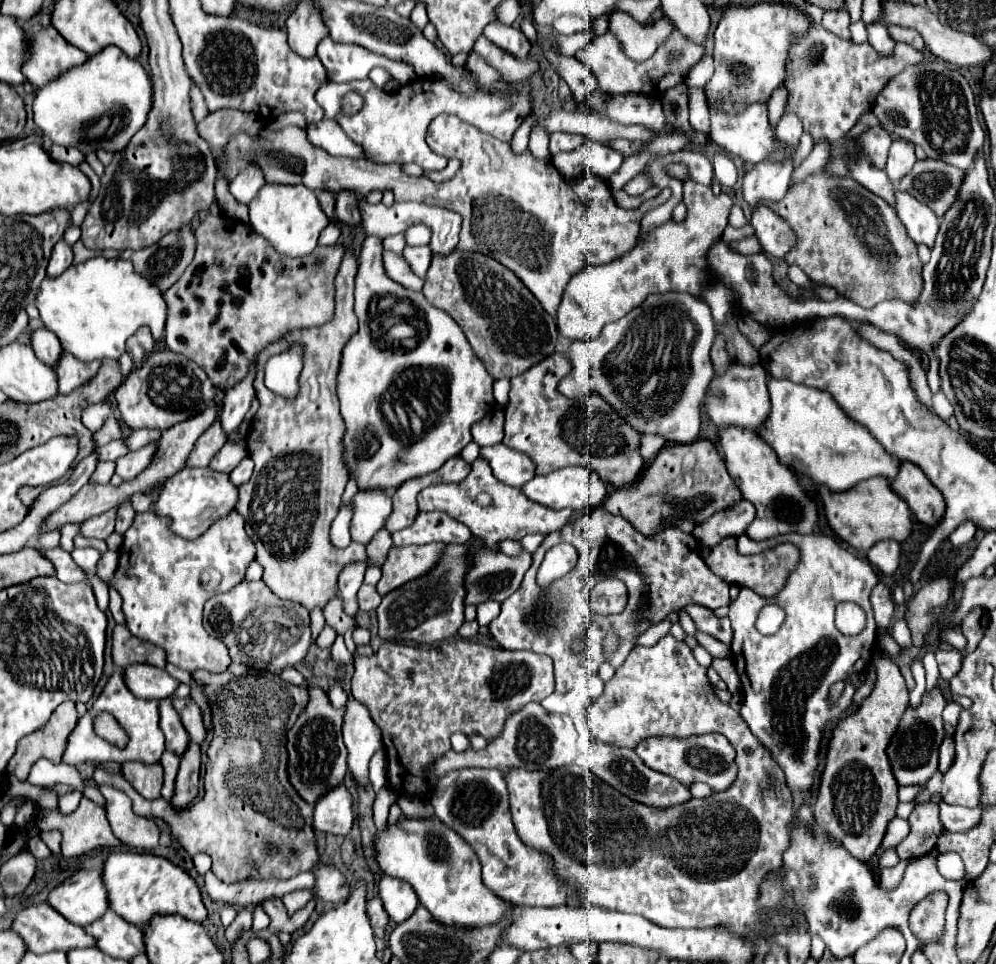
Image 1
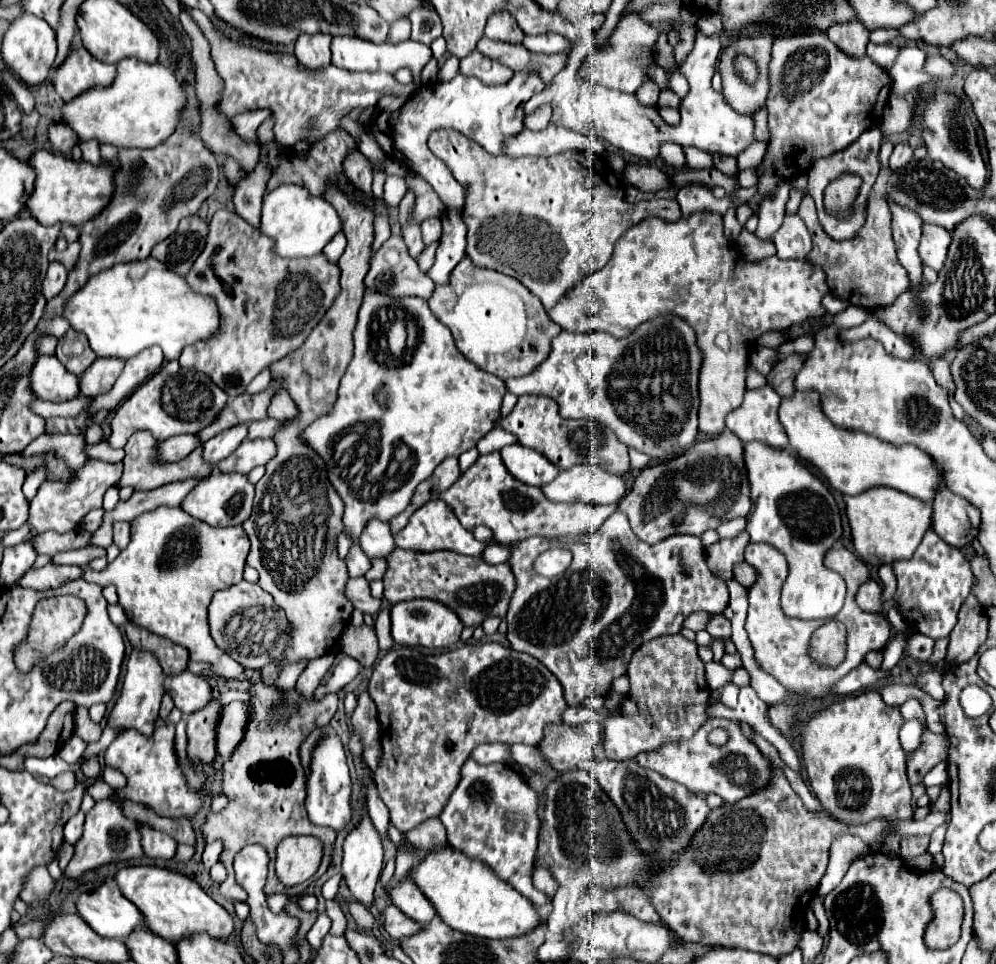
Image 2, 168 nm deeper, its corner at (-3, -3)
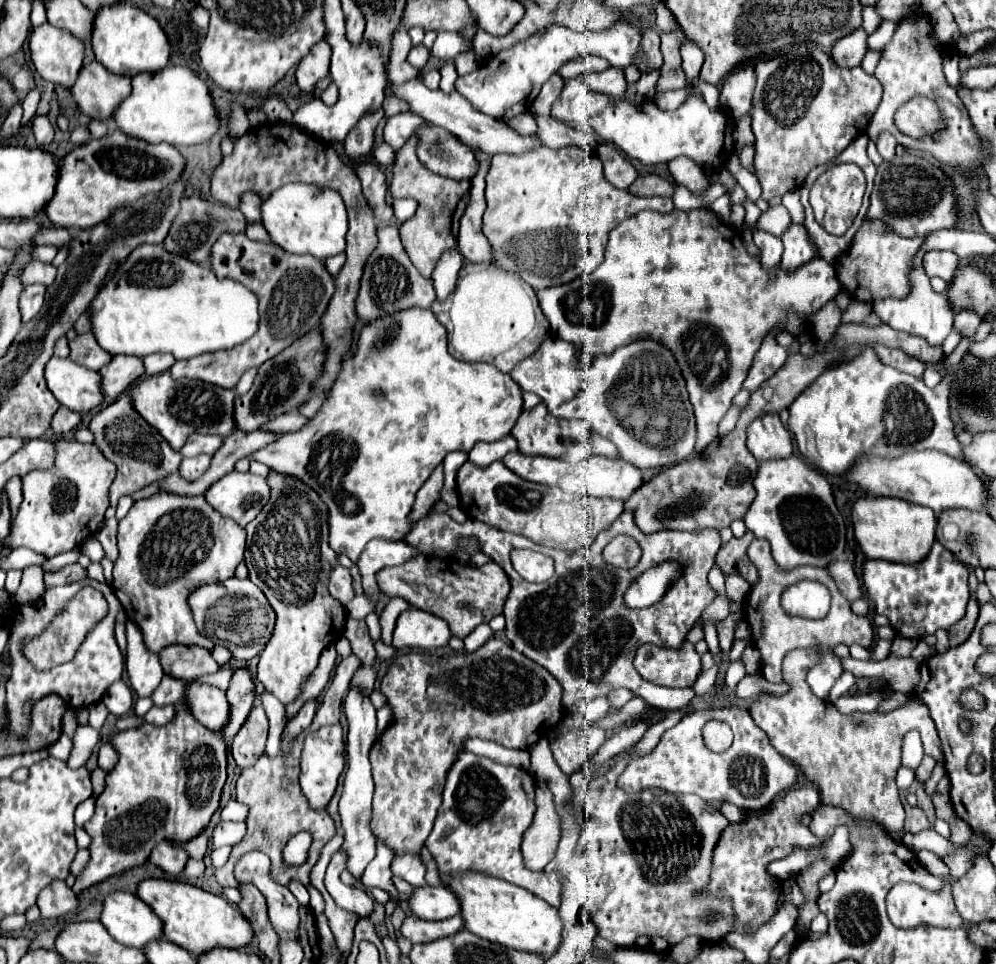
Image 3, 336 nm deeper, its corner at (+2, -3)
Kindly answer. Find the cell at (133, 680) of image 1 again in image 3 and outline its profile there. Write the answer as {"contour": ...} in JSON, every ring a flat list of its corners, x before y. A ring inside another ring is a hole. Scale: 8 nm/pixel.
{"contour":[[193,680,187,684,183,696,189,712,193,712,193,718,205,724,205,728,221,730,225,726,229,716,229,704,223,690]]}

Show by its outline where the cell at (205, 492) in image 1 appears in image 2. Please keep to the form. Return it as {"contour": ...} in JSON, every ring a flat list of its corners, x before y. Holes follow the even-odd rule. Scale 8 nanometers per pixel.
{"contour":[[214,470,204,482,186,496,182,502,182,510,190,512,190,516,206,520,210,526,236,526,244,524,252,514,254,504,254,486,248,482,244,474,224,474,220,470]]}

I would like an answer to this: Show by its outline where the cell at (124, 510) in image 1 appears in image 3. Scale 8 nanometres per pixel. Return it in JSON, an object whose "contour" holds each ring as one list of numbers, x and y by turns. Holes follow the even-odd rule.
{"contour":[[109,518,109,520,103,520,101,522,101,528,97,528,95,532,95,538,101,542,103,550,105,550,105,556,109,560,117,560,117,518]]}

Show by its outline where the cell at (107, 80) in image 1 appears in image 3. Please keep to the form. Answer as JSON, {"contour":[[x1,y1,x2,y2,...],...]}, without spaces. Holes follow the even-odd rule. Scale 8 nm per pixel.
{"contour":[[165,66,161,72,139,72,131,76,131,94,117,106,111,118,111,126,145,140,147,144,173,144,193,146,207,142,217,130,217,116,211,104,207,84,185,66]]}

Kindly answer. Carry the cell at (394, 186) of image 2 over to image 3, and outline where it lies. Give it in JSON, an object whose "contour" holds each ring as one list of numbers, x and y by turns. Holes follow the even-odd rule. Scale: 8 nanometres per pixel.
{"contour":[[381,142,381,144,377,146,375,156,377,156,377,162,379,162,381,166,393,166,393,164,395,164,395,152,393,152,393,148,391,148,389,144,385,144,385,142]]}

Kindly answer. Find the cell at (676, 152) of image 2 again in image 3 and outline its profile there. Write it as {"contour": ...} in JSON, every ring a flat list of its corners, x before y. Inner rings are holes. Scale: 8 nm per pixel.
{"contour":[[679,156,679,158,671,160,669,162,669,172,671,172,673,180,687,186,691,192,701,192,709,186,707,172,687,156]]}

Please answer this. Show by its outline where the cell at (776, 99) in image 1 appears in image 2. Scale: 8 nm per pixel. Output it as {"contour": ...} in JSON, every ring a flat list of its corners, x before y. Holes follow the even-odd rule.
{"contour":[[760,108,754,114,754,140,768,140,768,126,766,126,766,108]]}

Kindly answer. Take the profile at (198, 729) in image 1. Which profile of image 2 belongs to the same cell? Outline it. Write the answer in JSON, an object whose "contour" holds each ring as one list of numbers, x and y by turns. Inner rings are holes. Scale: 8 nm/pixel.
{"contour":[[234,700,224,710,232,712,222,714,222,720,218,724,218,756,228,760,246,734,246,724,250,722,250,708,248,702]]}

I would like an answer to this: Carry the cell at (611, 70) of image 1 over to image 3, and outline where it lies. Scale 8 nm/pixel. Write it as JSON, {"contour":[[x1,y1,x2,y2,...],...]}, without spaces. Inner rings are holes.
{"contour":[[607,68,603,72,583,74,581,80,585,82,585,86,589,90,597,90,597,92,603,92,603,94,609,94,615,98,623,98,627,92,625,74,623,74,623,70,617,70,617,68]]}

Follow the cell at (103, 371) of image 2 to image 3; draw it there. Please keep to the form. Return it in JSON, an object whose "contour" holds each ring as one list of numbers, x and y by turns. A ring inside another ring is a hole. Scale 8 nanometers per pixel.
{"contour":[[113,356,111,362,99,370,101,374,101,390,107,400,115,400,121,396,129,384,143,376,143,362,137,356]]}

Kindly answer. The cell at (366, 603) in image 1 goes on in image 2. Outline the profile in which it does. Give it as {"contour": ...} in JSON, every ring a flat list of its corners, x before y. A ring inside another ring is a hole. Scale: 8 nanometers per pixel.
{"contour":[[350,578,346,582,346,598,352,602,356,610,362,610,364,614,376,614,380,610,380,600,370,596,370,586,366,578]]}

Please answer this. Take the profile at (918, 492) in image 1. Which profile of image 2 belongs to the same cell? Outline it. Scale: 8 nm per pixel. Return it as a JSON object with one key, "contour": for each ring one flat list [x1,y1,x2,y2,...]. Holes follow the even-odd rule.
{"contour":[[940,490,934,498,934,516,932,516,932,530,950,546,954,548,970,548,972,540,978,538,980,534,980,510,976,506,972,506,968,500,964,500,962,496,956,496,950,490]]}

